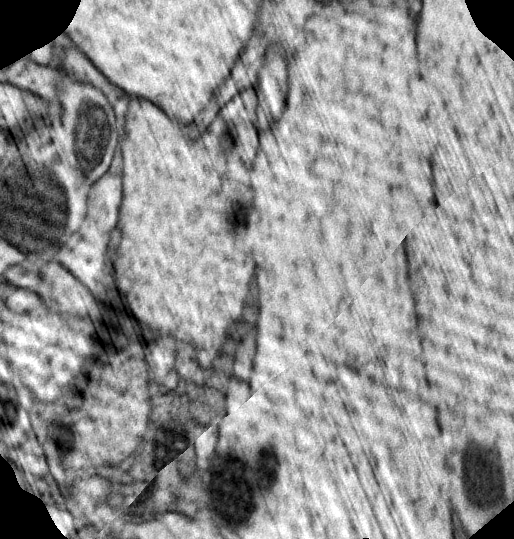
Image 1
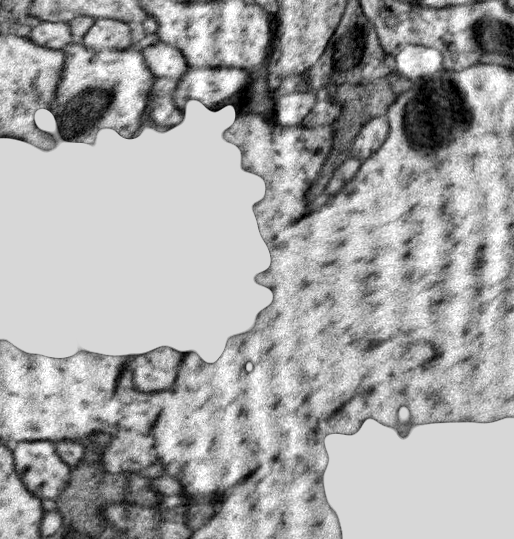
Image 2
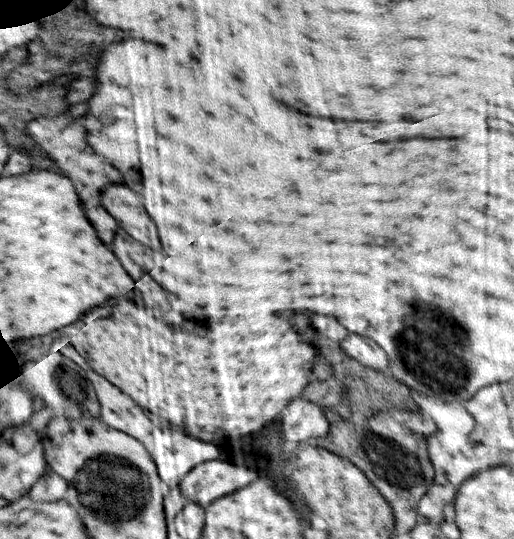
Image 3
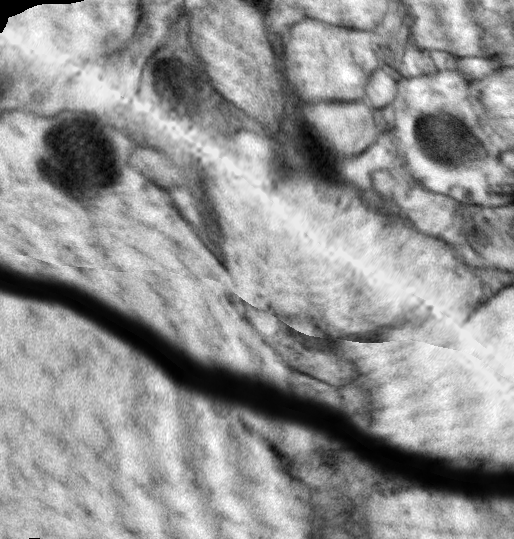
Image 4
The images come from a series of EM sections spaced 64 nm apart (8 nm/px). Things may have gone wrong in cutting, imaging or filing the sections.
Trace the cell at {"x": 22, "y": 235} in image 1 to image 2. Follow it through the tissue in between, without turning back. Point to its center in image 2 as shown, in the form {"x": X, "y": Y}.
{"x": 96, "y": 113}

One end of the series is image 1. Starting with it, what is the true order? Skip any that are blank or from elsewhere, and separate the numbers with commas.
1, 3, 4, 2

